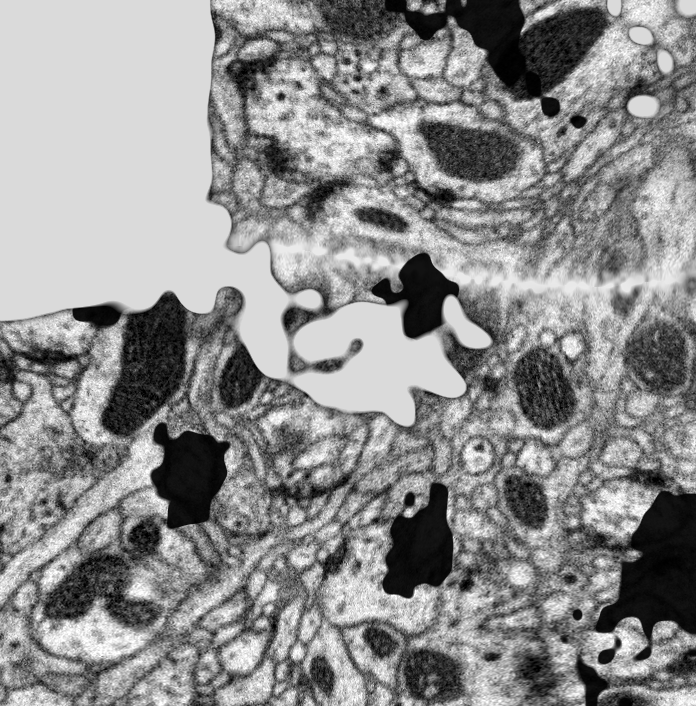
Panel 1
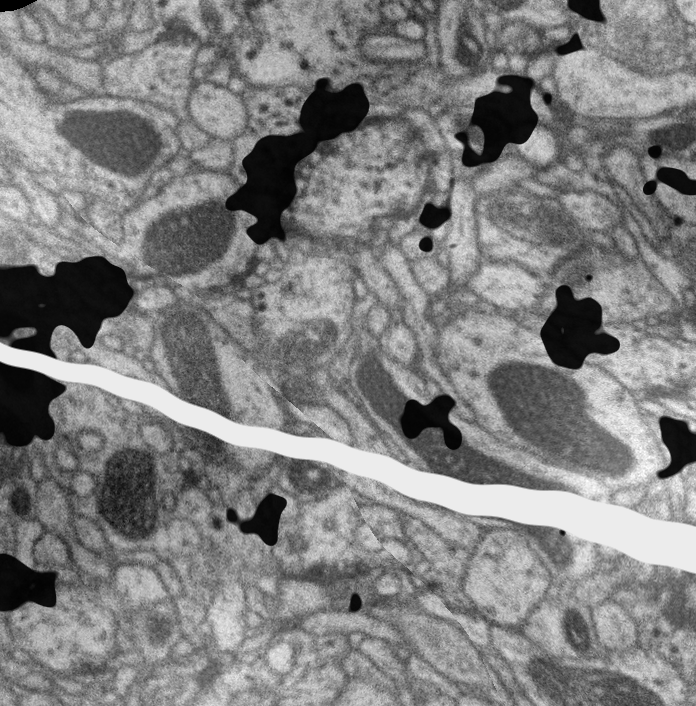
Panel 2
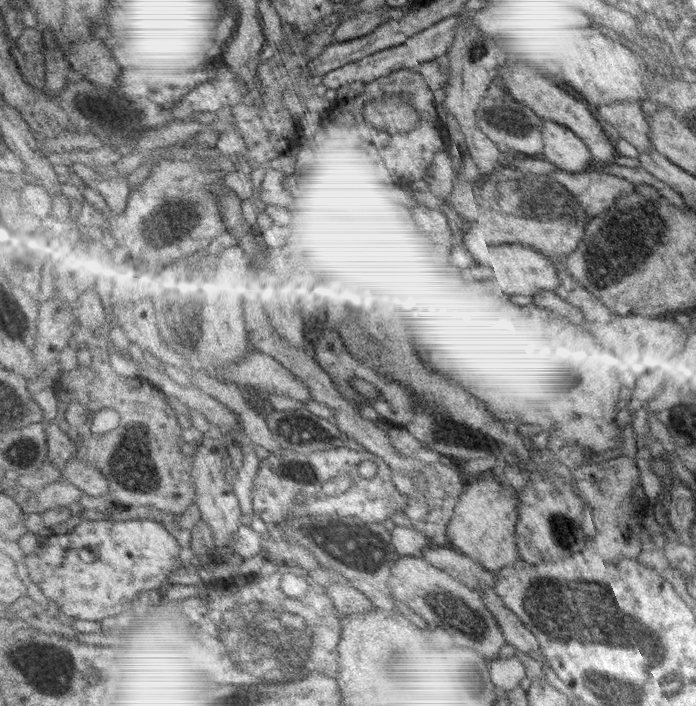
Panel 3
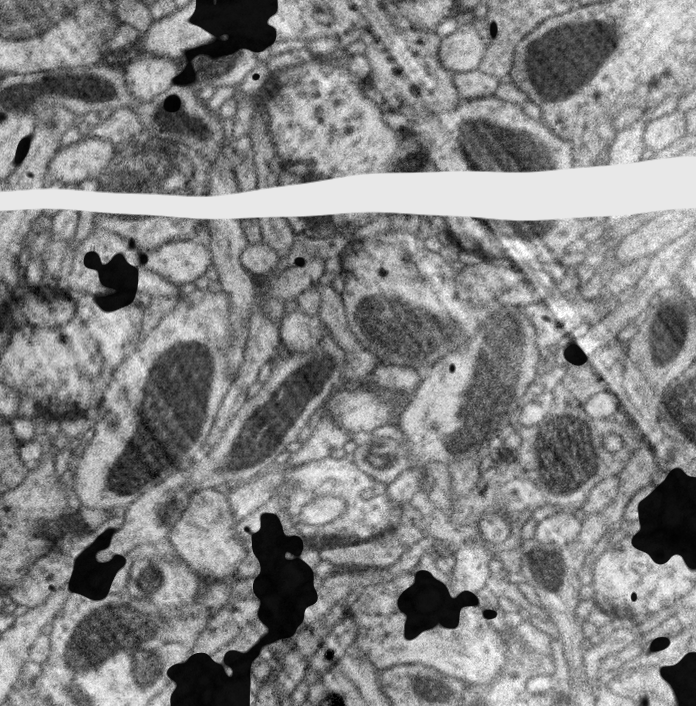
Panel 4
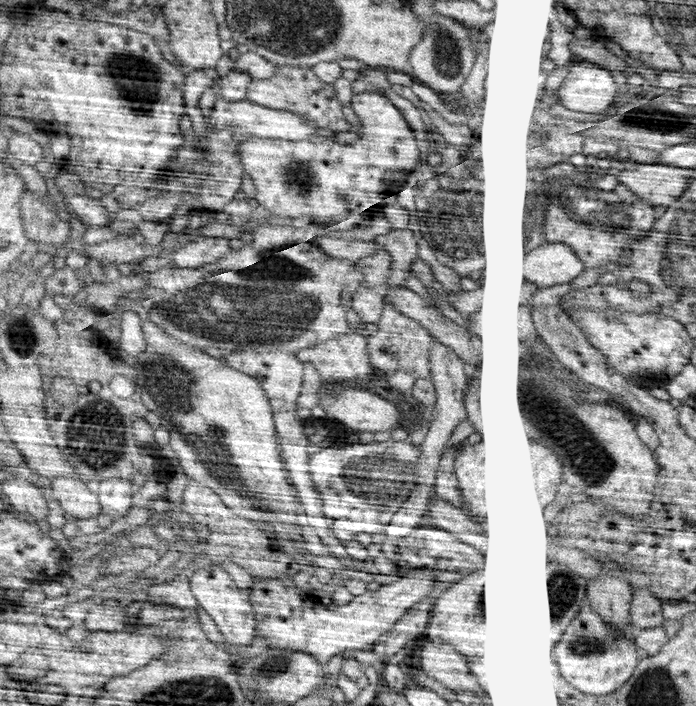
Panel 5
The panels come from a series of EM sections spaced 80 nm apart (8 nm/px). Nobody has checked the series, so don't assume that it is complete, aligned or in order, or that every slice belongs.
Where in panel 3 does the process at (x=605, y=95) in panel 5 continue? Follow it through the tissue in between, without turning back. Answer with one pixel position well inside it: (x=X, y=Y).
(x=561, y=147)

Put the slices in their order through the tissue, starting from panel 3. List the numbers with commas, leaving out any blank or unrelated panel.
3, 2, 4, 1, 5

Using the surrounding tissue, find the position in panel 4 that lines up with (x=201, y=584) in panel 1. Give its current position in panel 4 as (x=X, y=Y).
(x=198, y=633)

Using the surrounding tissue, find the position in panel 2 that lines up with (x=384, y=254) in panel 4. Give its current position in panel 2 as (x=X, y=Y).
(x=315, y=280)

